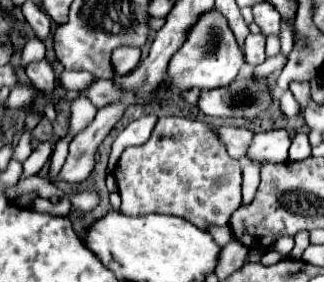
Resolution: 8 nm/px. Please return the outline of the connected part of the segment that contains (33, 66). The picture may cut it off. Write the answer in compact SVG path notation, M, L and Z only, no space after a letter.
M36 61L36 63L30 63L26 67L26 75L28 79L34 83L34 87L44 93L44 95L50 95L54 93L56 89L56 75L54 75L54 69L48 61Z

